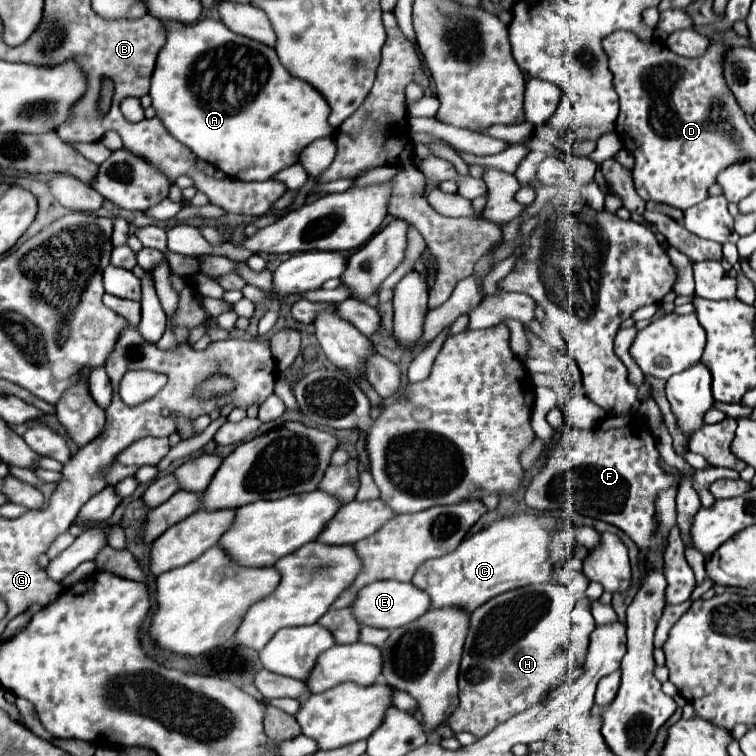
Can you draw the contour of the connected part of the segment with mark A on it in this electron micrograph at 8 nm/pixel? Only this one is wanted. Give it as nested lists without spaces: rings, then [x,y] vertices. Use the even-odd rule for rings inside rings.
[[[213,18],[195,24],[163,24],[167,26],[167,44],[159,52],[149,92],[157,118],[181,144],[229,178],[245,182],[269,180],[279,170],[299,162],[299,154],[307,144],[333,132],[327,122],[329,104],[323,94],[305,80],[289,74],[279,62],[275,48],[239,36]]]

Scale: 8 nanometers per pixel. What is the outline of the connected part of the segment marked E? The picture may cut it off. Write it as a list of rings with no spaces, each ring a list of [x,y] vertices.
[[[397,580],[373,582],[371,586],[365,586],[359,592],[359,598],[353,602],[353,612],[363,626],[375,626],[375,628],[387,628],[387,630],[405,626],[407,622],[421,618],[429,610],[431,610],[431,598],[427,592],[419,590],[411,582],[397,582]]]

